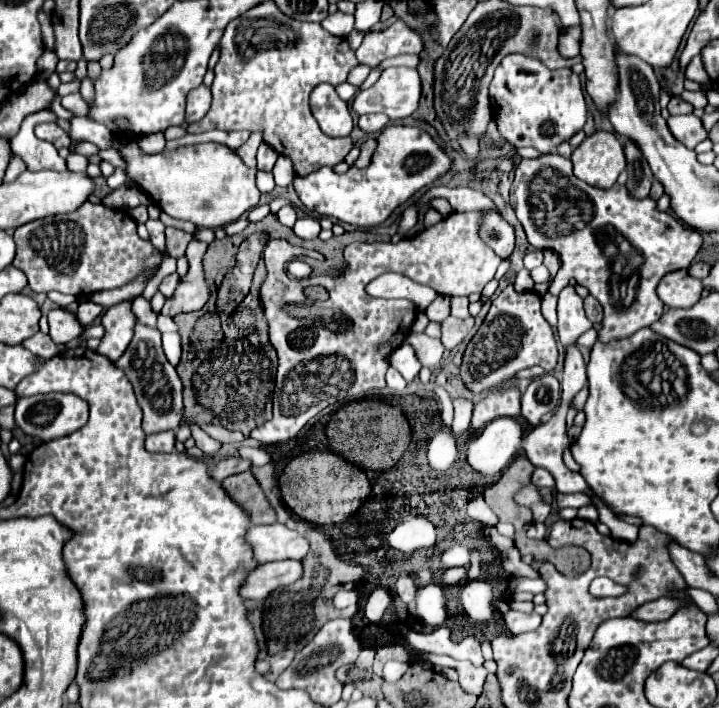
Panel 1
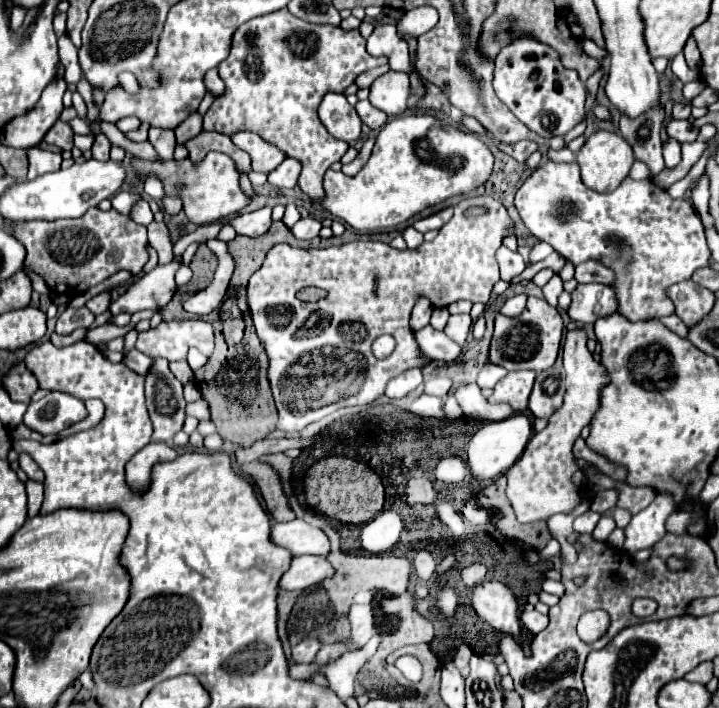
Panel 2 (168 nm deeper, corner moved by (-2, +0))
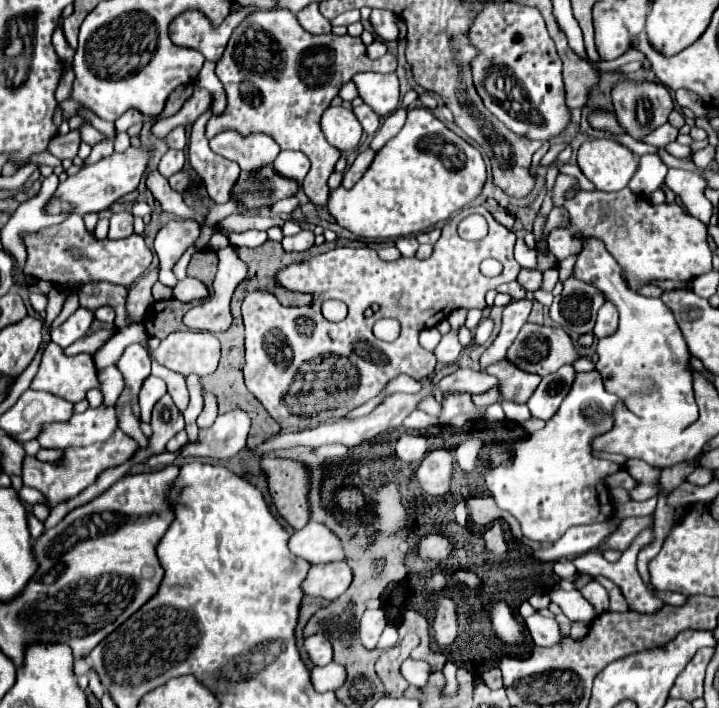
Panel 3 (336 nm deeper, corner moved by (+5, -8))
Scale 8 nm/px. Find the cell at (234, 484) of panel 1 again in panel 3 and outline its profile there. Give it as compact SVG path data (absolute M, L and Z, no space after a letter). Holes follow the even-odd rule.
M262 459L268 493L282 519L296 531L308 523L308 473L302 463L286 459Z

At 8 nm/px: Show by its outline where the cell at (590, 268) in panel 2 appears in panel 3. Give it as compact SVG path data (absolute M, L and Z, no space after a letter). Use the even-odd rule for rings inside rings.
M584 241L584 249L574 265L574 277L600 289L620 313L618 331L612 337L600 339L596 347L596 369L602 373L606 389L616 393L638 417L662 419L680 429L688 427L698 417L698 405L688 371L688 347L670 309L660 299L648 299L628 289L620 277L618 263L604 249L602 241ZM654 379L660 379L664 387L654 387Z

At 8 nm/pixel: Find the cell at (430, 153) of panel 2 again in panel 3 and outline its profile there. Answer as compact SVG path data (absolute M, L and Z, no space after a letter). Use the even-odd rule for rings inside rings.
M426 107L410 109L406 125L402 131L392 137L380 151L364 177L352 187L338 187L330 191L328 197L328 213L336 219L336 223L360 238L375 242L396 240L406 235L420 233L440 221L450 219L452 213L472 205L472 201L482 193L486 183L486 163L478 149L466 143L462 137L452 133L442 121L438 121Z

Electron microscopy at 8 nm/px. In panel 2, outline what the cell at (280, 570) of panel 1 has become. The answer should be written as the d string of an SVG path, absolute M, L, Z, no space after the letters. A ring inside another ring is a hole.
M301 555L295 557L291 563L291 569L281 579L281 589L309 589L313 585L323 583L325 579L333 577L335 569L327 561L327 557L321 555Z

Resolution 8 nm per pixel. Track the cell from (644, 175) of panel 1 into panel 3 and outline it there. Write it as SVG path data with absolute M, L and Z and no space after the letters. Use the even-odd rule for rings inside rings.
M624 81L624 83L618 83L614 87L612 99L614 99L614 113L616 113L616 119L618 119L620 127L630 137L634 137L636 141L642 141L656 127L664 125L668 121L670 111L674 109L674 101L670 97L670 91L662 83L632 83L632 81Z

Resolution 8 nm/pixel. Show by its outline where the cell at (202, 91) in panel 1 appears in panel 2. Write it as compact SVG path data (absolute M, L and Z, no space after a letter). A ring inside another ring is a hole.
M193 113L191 117L187 117L177 129L175 129L175 135L177 135L177 143L179 145L185 145L189 139L193 139L195 135L201 133L201 125L203 125L203 117L199 113Z

